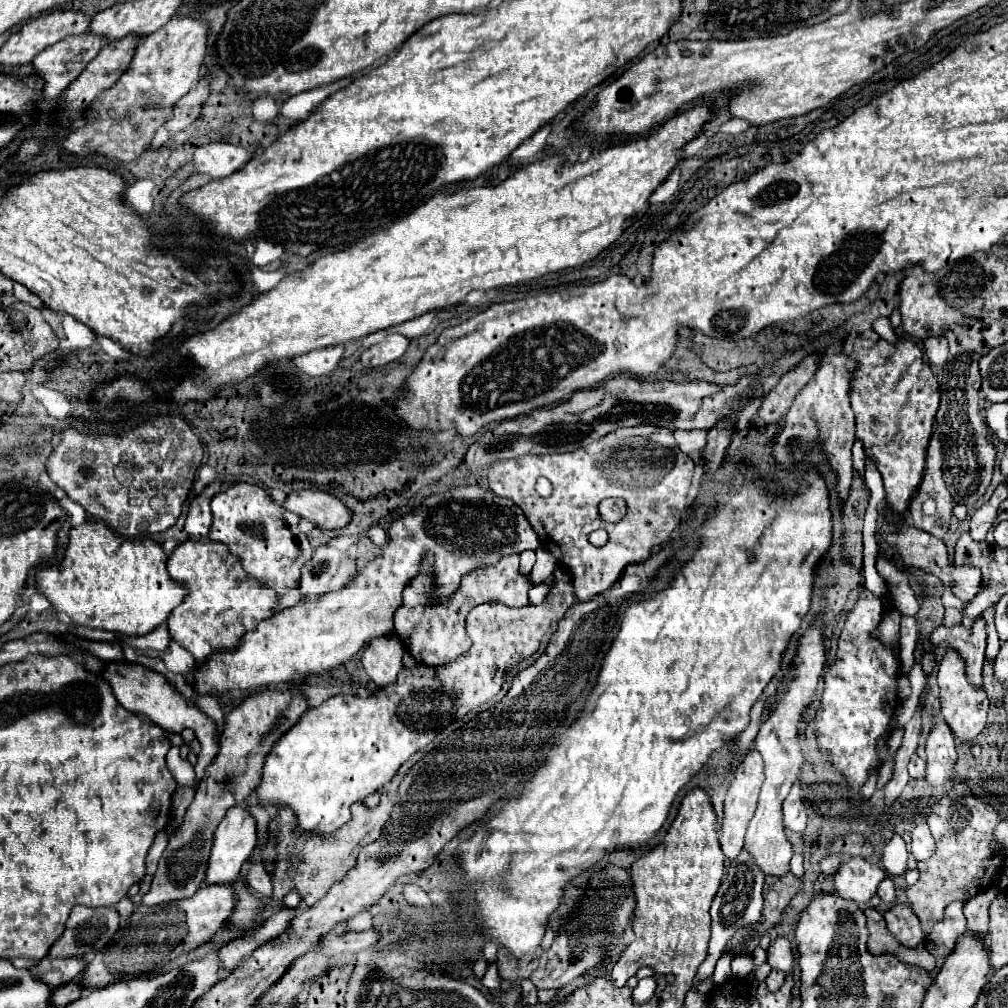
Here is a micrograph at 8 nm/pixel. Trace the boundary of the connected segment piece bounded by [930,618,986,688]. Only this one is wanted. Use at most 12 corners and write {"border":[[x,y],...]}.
{"border":[[986,624],[938,628],[934,648],[954,648],[968,682],[982,688]]}

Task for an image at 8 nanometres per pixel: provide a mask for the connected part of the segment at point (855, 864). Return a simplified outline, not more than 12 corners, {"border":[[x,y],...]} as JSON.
{"border":[[852,858],[834,876],[836,894],[864,904],[886,872]]}

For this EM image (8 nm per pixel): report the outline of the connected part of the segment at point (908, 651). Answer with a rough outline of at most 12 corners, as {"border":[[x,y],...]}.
{"border":[[904,616],[900,624],[900,662],[908,676],[916,658],[916,618]]}

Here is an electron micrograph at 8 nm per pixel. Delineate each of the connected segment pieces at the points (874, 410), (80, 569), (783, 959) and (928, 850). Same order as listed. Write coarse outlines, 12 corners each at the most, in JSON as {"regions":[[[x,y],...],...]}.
{"regions":[[[856,336],[856,438],[894,518],[924,476],[940,400],[912,340]],[[70,530],[38,592],[72,624],[140,636],[188,594],[152,538]],[[776,938],[768,948],[768,964],[790,972],[794,954],[786,938]],[[926,824],[916,826],[910,842],[916,860],[934,854],[934,842]]]}

